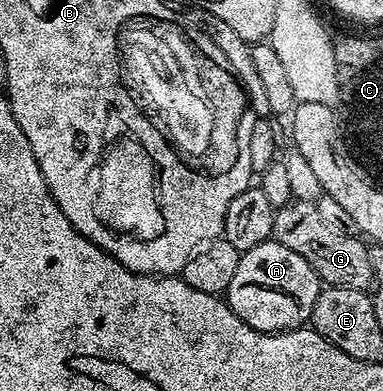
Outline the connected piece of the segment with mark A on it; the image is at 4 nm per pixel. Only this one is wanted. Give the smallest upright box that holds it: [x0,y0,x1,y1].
[224,241,322,331]

